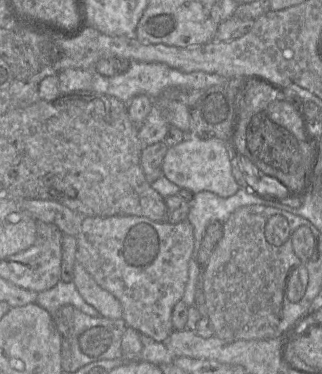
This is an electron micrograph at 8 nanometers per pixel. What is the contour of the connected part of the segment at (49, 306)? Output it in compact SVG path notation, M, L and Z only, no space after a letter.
M59 280L52 288L39 292L35 303L47 310L52 317L64 305L72 305L92 317L100 316L100 313L93 306L85 302L73 281Z

